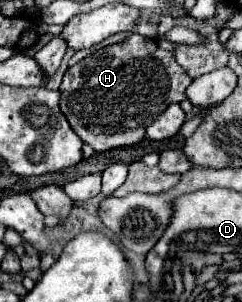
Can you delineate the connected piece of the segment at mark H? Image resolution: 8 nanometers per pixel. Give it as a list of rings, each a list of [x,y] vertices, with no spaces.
[[[131,34],[127,40],[107,46],[63,74],[61,112],[75,134],[95,152],[133,146],[143,140],[145,126],[169,104],[187,100],[185,90],[193,78],[177,64],[173,52],[159,48],[153,40]]]

